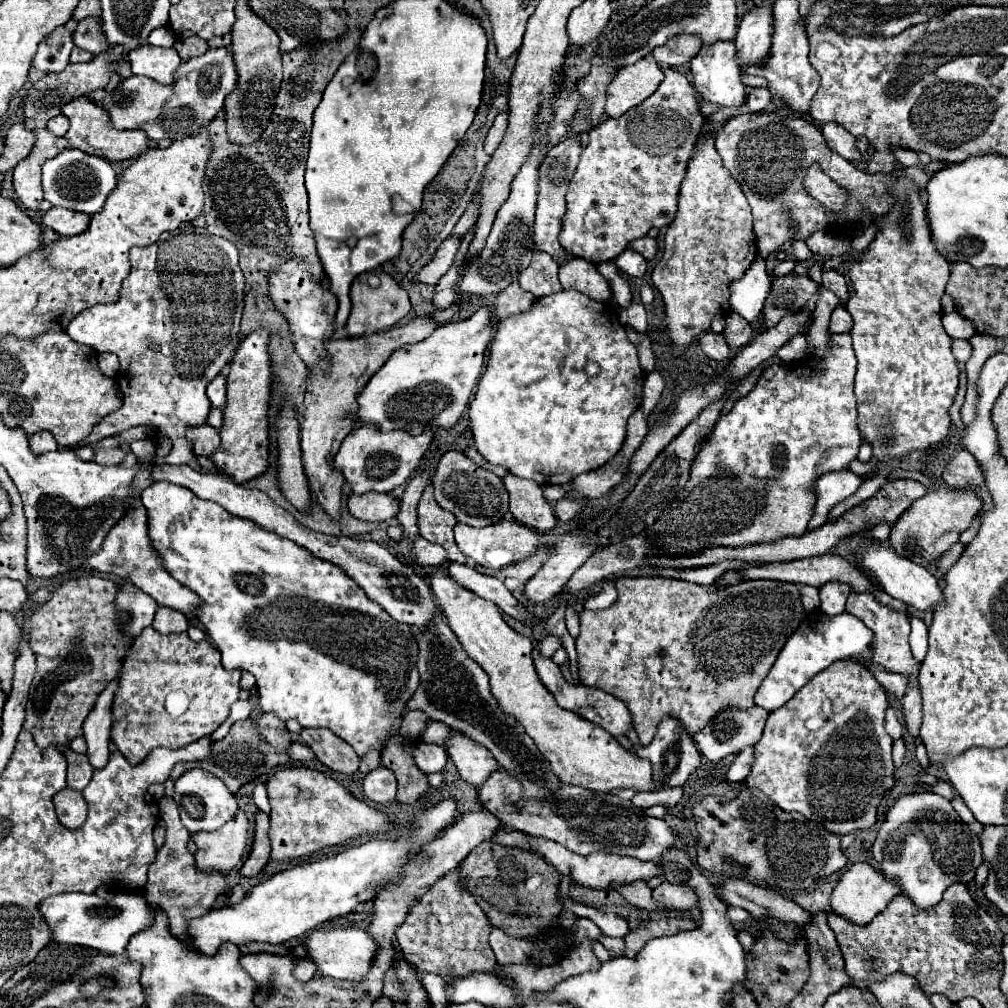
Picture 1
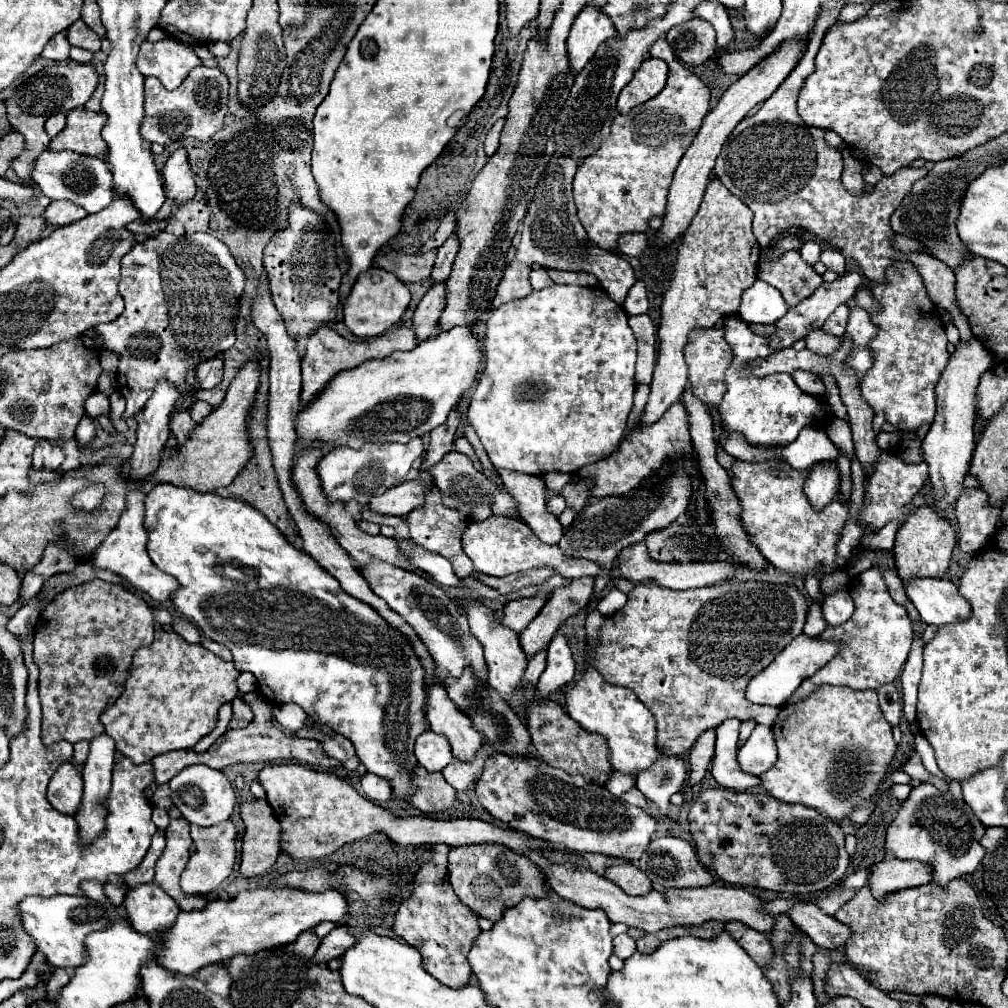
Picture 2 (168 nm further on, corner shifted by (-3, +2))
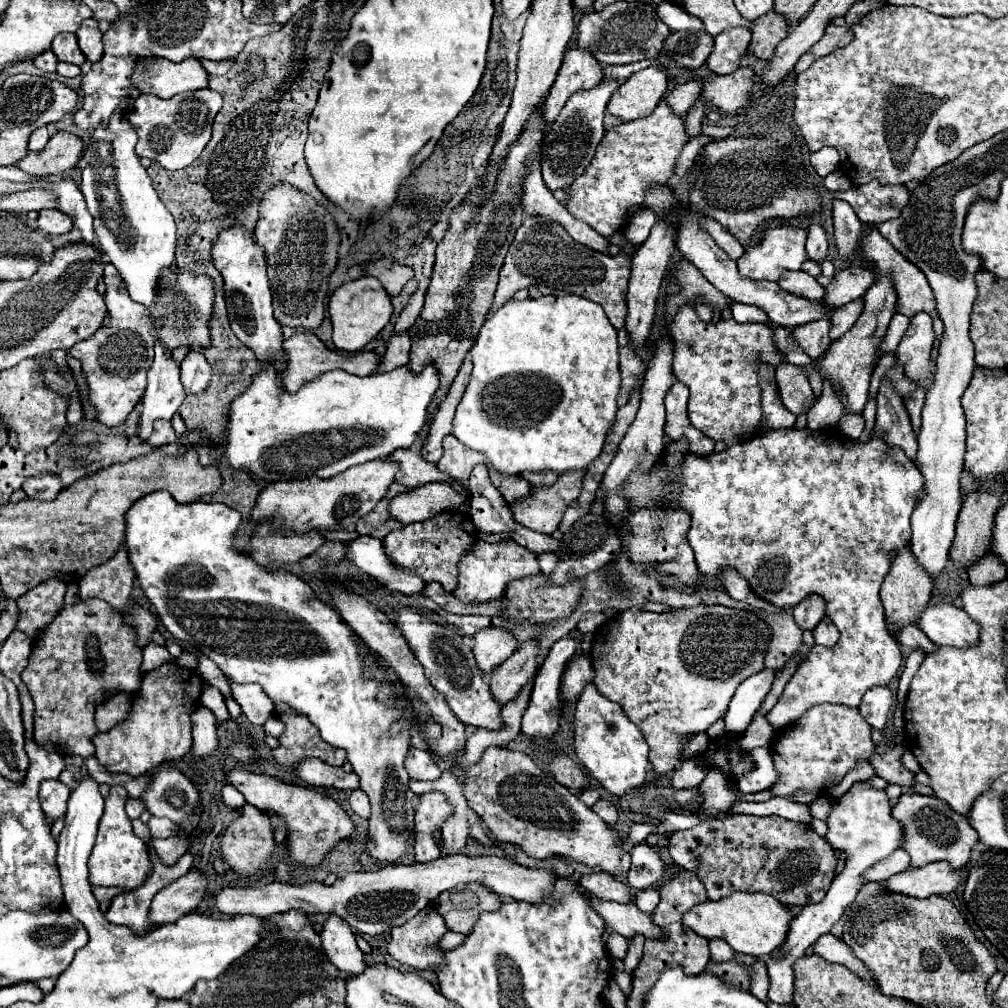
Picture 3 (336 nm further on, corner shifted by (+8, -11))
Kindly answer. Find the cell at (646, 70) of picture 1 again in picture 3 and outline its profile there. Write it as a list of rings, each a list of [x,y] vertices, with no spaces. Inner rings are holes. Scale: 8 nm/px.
[[[659,68],[635,72],[611,96],[607,110],[621,122],[647,118],[667,92],[667,76]]]

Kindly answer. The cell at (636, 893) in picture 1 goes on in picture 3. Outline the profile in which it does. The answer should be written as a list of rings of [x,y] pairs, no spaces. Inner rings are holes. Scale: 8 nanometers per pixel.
[[[607,872],[587,874],[587,876],[581,878],[579,884],[581,884],[587,892],[591,892],[593,896],[597,896],[597,898],[601,898],[601,900],[613,900],[613,902],[623,902],[623,904],[631,902],[631,892],[629,892],[629,888],[627,888],[621,880],[609,876]]]

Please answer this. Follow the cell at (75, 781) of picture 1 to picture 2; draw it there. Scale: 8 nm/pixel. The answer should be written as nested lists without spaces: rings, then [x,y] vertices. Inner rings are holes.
[[[94,579],[90,583],[70,587],[58,593],[48,607],[40,613],[34,635],[34,663],[40,669],[40,701],[42,701],[42,741],[70,741],[78,743],[82,739],[92,741],[104,733],[100,715],[116,697],[122,695],[124,683],[130,677],[132,657],[136,649],[148,647],[154,641],[154,615],[150,605],[124,589],[108,581]]]

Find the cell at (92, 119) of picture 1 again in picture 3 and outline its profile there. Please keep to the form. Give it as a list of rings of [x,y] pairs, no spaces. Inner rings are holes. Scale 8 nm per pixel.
[[[55,132],[41,152],[29,152],[17,166],[33,176],[61,176],[75,168],[83,154],[83,140],[71,132]]]

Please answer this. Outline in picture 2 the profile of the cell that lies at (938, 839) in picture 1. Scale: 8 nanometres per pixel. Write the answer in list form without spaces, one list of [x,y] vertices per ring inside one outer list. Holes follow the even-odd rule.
[[[920,783],[918,787],[912,789],[910,797],[902,803],[902,807],[898,809],[894,821],[888,825],[886,831],[886,853],[888,857],[898,857],[898,859],[916,859],[922,863],[930,863],[934,865],[934,883],[938,885],[946,885],[948,881],[962,877],[966,873],[972,873],[982,857],[984,857],[984,847],[980,845],[980,837],[984,835],[986,827],[976,819],[976,815],[972,815],[972,809],[964,803],[964,801],[956,801],[952,797],[952,793],[940,793],[934,785],[930,783]]]

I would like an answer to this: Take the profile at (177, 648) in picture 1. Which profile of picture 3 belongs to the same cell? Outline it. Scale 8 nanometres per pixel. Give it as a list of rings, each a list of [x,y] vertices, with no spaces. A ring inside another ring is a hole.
[[[173,662],[145,672],[141,678],[141,688],[133,694],[127,718],[109,732],[99,732],[93,736],[97,750],[95,758],[109,772],[127,772],[131,776],[153,772],[169,762],[179,762],[193,744],[191,714],[201,704],[201,692],[203,678],[199,672],[181,668]]]

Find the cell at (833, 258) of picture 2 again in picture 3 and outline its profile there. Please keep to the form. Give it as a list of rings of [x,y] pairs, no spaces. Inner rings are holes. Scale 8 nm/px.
[[[819,224],[809,226],[807,234],[807,256],[809,260],[821,264],[827,260],[827,236]]]

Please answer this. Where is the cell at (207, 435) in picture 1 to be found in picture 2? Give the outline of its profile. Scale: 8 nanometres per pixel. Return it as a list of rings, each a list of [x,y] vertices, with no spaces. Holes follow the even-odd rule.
[[[174,411],[172,419],[170,419],[170,431],[174,433],[178,443],[184,443],[186,437],[190,435],[192,427],[196,427],[196,423],[190,419],[188,411]]]

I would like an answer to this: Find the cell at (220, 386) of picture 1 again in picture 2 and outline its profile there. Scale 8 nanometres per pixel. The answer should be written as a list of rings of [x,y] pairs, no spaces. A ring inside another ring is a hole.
[[[214,357],[196,367],[196,381],[202,389],[214,389],[222,381],[222,359]]]

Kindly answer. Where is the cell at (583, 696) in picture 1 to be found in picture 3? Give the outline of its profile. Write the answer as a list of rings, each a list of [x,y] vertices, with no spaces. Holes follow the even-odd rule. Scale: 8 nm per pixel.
[[[591,682],[585,684],[575,706],[573,736],[575,754],[585,764],[589,774],[595,776],[607,792],[623,796],[645,782],[649,748],[645,744],[645,738],[641,736],[641,730],[625,716],[625,712],[615,702],[603,698]]]

